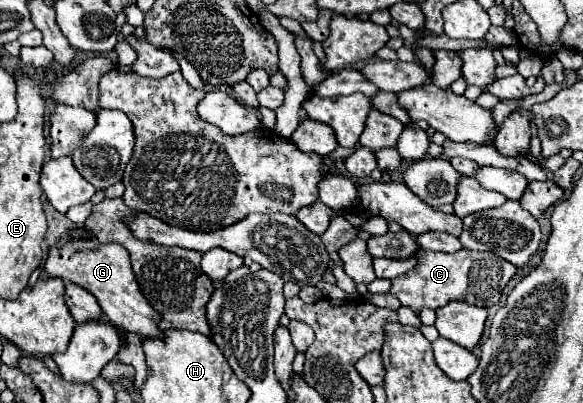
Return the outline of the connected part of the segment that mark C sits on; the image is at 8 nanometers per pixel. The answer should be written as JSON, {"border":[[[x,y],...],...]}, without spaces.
{"border":[[[463,248],[459,252],[445,254],[421,250],[419,264],[407,274],[391,280],[391,294],[401,302],[401,306],[411,308],[413,312],[421,312],[423,308],[437,310],[439,306],[445,306],[451,300],[491,308],[499,302],[501,290],[507,286],[515,272],[517,268],[513,264],[491,252],[471,252]]]}

